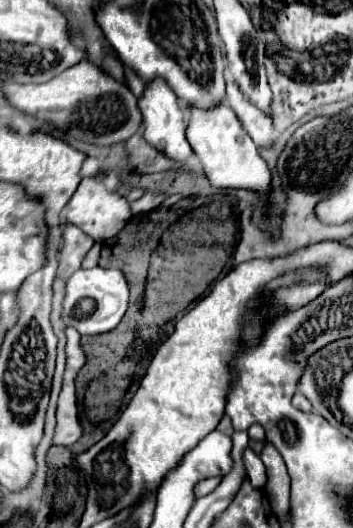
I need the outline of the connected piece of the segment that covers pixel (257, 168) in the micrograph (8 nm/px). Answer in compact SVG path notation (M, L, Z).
M222 101L218 109L190 109L188 113L188 129L186 139L194 151L194 155L202 163L204 175L210 179L214 187L226 189L252 189L262 195L270 191L270 169L258 153L258 147L250 139L250 135L242 129L236 113Z

